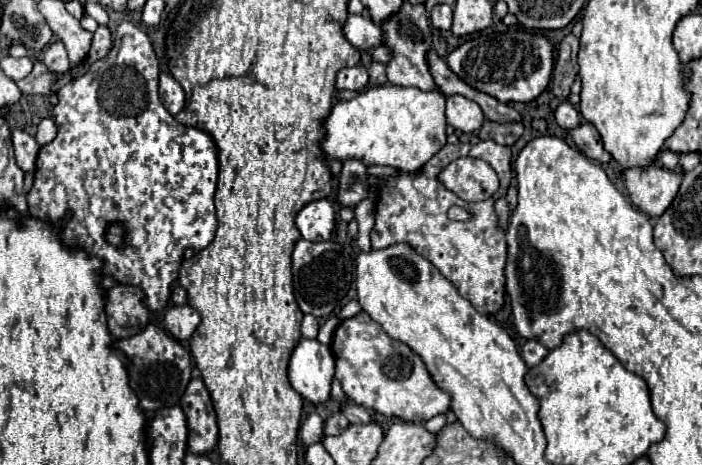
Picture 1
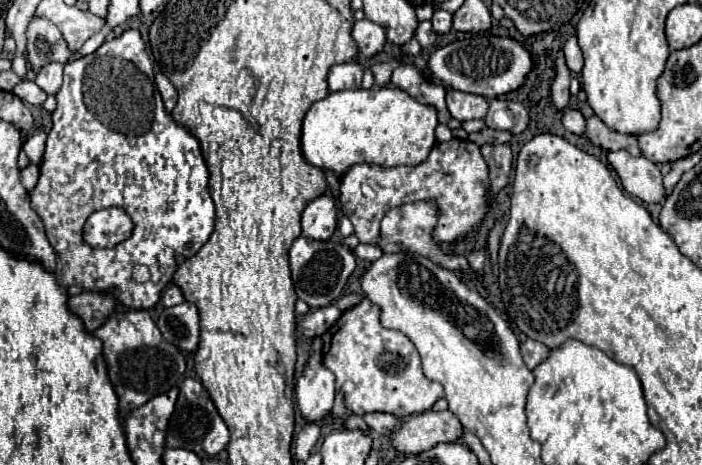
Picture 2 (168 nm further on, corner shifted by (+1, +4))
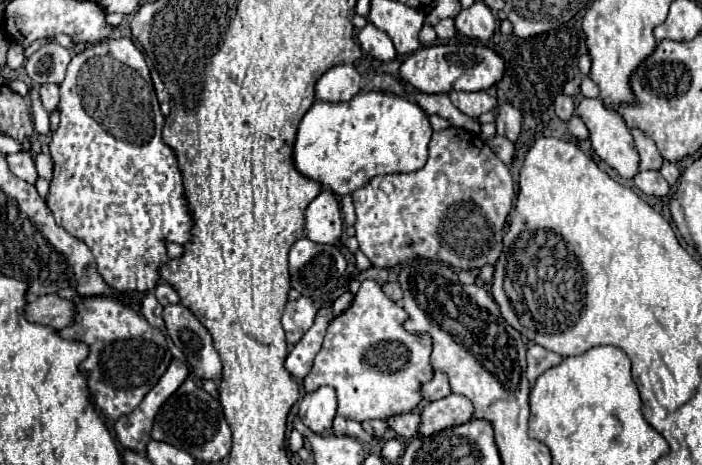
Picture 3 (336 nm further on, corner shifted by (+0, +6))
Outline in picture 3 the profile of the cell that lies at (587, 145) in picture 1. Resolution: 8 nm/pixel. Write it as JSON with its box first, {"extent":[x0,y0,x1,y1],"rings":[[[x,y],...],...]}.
{"extent":[629,129,663,169],"rings":[[[629,129],[631,135],[633,135],[633,141],[635,141],[635,147],[639,151],[639,157],[641,157],[641,169],[659,169],[663,159],[659,157],[659,151],[655,147],[655,143],[643,135],[639,129]]]}

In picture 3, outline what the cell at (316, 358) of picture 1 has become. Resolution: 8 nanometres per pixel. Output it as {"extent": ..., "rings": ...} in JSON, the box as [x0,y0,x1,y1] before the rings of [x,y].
{"extent":[299,385,337,433],"rings":[[[325,385],[315,391],[303,393],[303,399],[299,401],[299,419],[313,433],[321,433],[325,429],[331,429],[335,409],[337,409],[335,389]]]}

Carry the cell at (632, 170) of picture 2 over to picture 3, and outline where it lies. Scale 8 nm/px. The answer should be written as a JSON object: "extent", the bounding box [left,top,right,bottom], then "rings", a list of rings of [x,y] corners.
{"extent":[577,99,639,179],"rings":[[[581,99],[579,107],[577,107],[577,113],[579,117],[583,117],[587,129],[589,129],[589,139],[591,139],[591,145],[595,149],[595,153],[609,165],[613,167],[623,179],[633,179],[637,173],[639,173],[639,155],[635,151],[635,145],[633,145],[633,137],[629,135],[629,129],[625,125],[625,121],[621,119],[619,113],[615,111],[609,111],[603,101],[599,99]]]}

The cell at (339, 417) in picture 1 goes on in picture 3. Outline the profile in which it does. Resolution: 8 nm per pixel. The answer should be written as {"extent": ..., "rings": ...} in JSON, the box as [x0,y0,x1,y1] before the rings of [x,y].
{"extent":[361,421,389,439],"rings":[[[363,421],[361,425],[363,425],[363,429],[365,429],[367,433],[371,433],[375,439],[383,437],[383,435],[387,433],[387,429],[389,429],[385,421]]]}

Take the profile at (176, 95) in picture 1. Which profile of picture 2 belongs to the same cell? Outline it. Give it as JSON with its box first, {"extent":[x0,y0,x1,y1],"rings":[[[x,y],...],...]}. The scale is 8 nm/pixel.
{"extent":[156,73,178,113],"rings":[[[158,73],[158,75],[156,75],[156,87],[158,87],[160,95],[162,95],[162,101],[164,101],[166,111],[170,113],[170,111],[174,109],[174,105],[176,105],[176,97],[178,97],[178,93],[176,93],[174,85],[168,81],[168,77],[166,77],[166,75]]]}

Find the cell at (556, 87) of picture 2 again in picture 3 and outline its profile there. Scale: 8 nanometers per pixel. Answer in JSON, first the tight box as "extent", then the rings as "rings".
{"extent":[553,95,575,121],"rings":[[[559,95],[553,105],[555,105],[555,113],[557,113],[559,119],[563,119],[563,121],[569,121],[569,119],[571,119],[571,115],[573,115],[573,111],[575,111],[573,97],[569,97],[569,95]]]}

